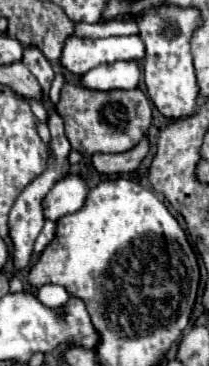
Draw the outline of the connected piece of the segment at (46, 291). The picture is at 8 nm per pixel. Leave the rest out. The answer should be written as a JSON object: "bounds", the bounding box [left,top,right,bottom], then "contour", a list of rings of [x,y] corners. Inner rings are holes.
{"bounds":[37,284,69,312],"contour":[[[45,284],[37,290],[37,298],[41,300],[43,306],[59,312],[59,308],[63,308],[63,304],[67,304],[69,300],[69,294],[65,288],[61,286],[55,286],[55,284]]]}

